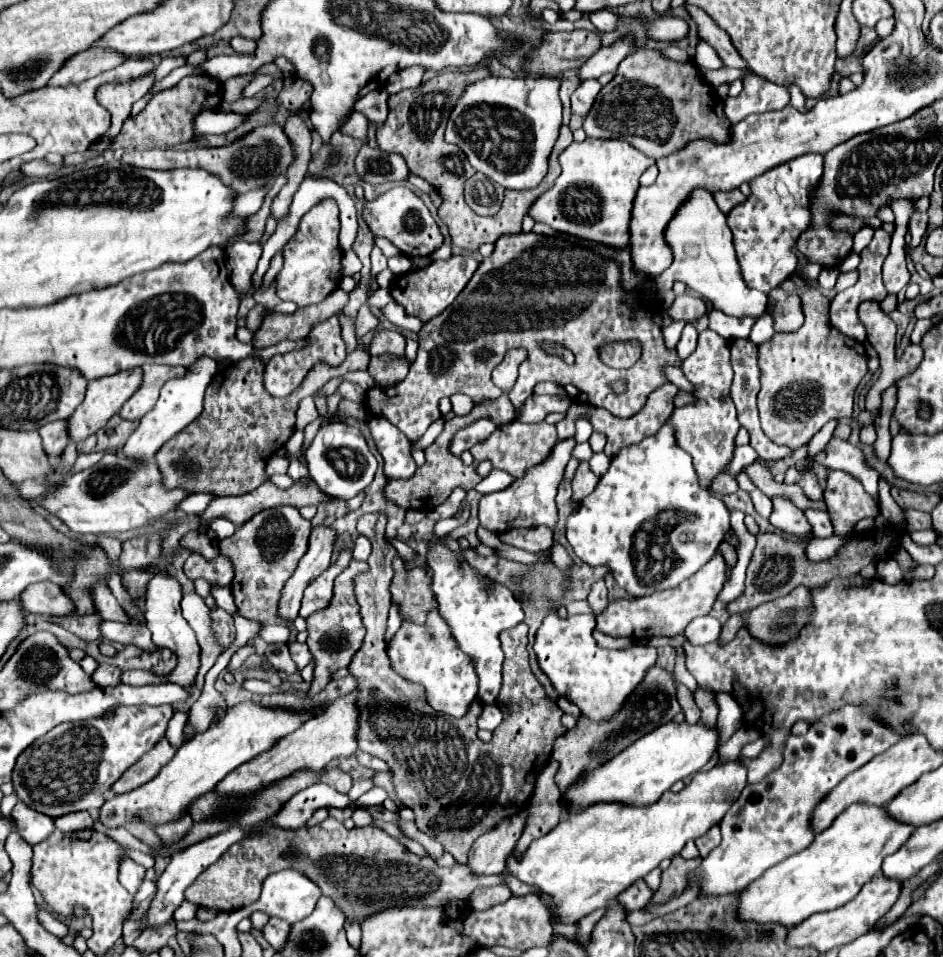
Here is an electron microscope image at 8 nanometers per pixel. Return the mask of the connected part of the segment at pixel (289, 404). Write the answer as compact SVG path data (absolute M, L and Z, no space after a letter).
M358 343L346 361L338 367L324 363L316 365L288 399L276 399L264 391L264 363L256 359L244 359L222 369L208 385L204 399L204 413L200 419L172 437L156 451L158 467L164 475L166 487L188 487L192 493L214 495L242 495L262 485L266 477L266 461L278 451L294 433L294 415L302 397L318 393L332 377L342 377L348 371L368 367L368 355Z

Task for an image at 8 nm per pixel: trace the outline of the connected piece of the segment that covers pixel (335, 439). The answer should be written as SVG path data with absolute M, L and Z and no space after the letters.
M332 421L320 427L306 449L306 463L312 481L320 487L320 491L336 499L352 499L356 493L364 491L372 483L378 469L378 461L370 451L362 431L346 421Z

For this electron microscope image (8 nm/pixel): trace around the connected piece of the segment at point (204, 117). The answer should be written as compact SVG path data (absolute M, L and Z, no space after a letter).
M204 109L194 119L196 134L226 134L235 130L247 119L247 112L220 112Z

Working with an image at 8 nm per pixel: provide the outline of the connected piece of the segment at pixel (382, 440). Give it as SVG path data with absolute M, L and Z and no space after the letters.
M380 417L368 419L376 447L384 459L384 473L388 479L408 479L414 475L416 463L410 453L410 443L402 431Z

